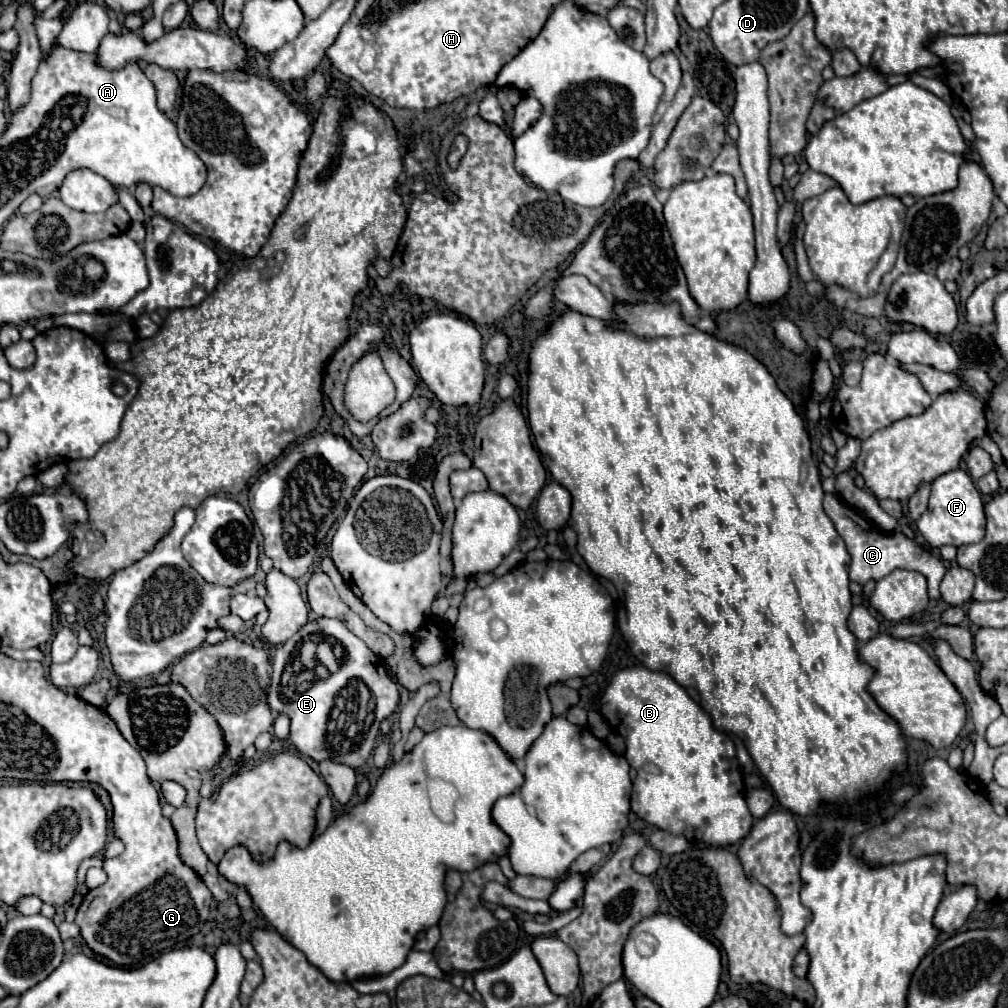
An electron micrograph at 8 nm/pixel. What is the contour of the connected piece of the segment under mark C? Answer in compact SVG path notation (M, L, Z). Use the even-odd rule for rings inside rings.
M826 494L824 496L824 512L828 514L828 518L834 522L838 534L842 536L842 540L846 542L846 550L852 556L852 564L850 564L850 580L866 584L870 578L880 580L882 576L890 574L896 568L908 568L908 570L916 570L920 574L926 576L928 586L930 586L930 598L932 600L940 600L940 580L944 578L944 564L934 558L930 552L922 550L916 546L914 540L902 536L900 532L892 532L892 534L884 534L878 528L874 528L872 524L868 524L868 520L856 512L854 508L850 508L840 496L836 494Z

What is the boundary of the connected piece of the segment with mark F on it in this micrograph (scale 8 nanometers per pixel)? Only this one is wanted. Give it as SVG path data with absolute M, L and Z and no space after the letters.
M964 470L946 472L932 482L928 510L926 514L922 514L922 518L916 524L924 540L936 548L946 546L946 544L958 548L962 544L980 542L984 538L984 528L986 528L982 494L978 492L972 478Z

